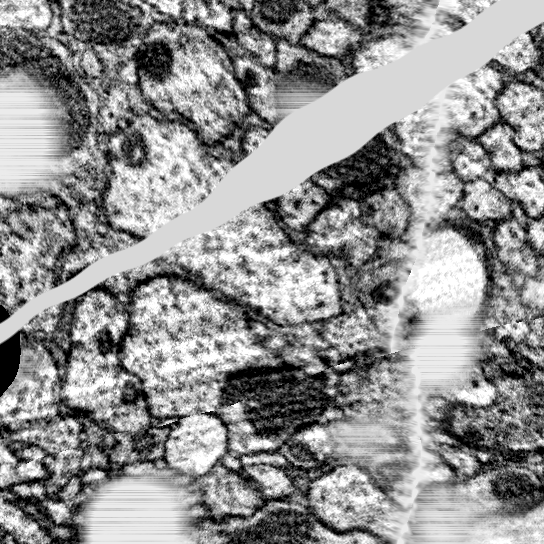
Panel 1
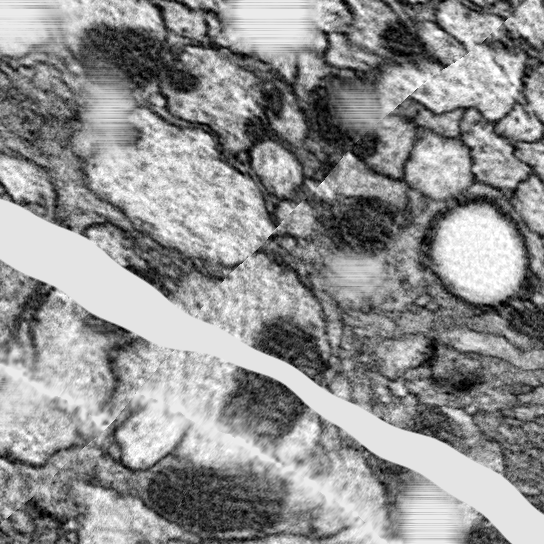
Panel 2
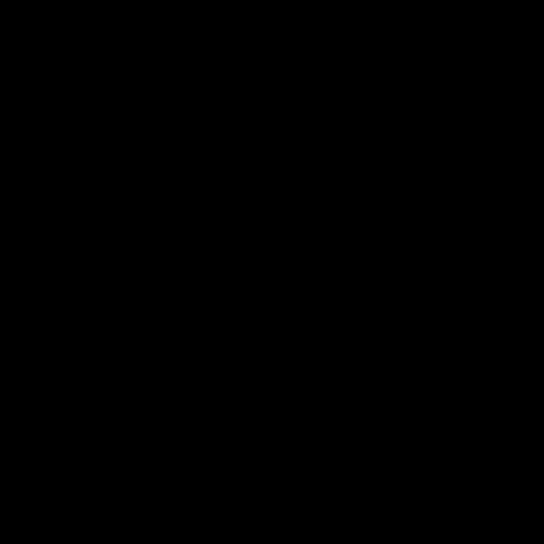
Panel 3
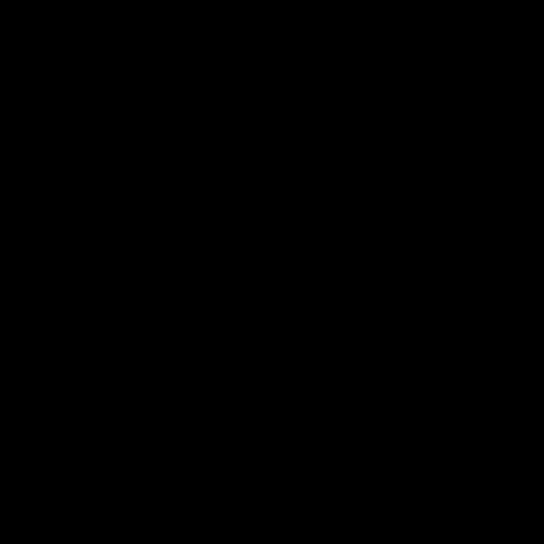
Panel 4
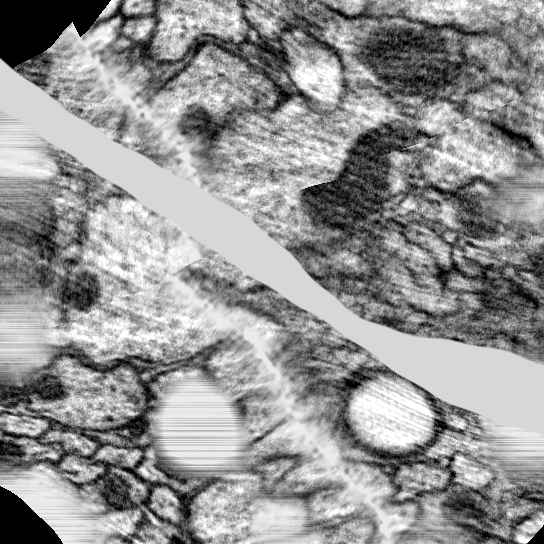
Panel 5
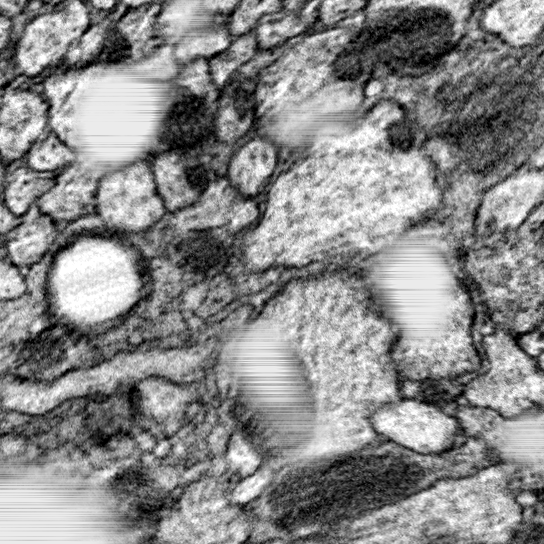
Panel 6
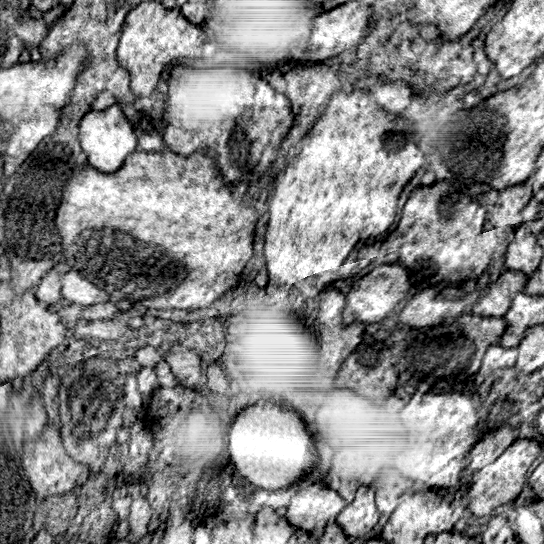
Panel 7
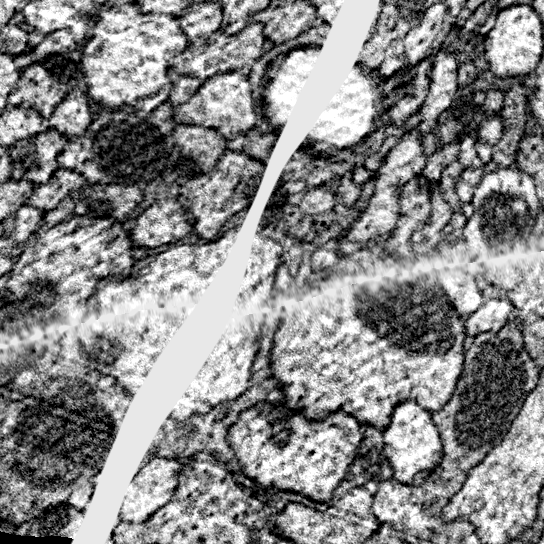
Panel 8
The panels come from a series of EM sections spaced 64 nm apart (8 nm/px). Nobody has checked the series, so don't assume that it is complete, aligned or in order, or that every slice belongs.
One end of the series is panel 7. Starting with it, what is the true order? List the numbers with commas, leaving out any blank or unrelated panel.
7, 2, 6, 8, 5, 1

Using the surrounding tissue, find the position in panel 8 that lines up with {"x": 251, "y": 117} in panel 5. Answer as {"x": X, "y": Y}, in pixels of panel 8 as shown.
{"x": 326, "y": 416}

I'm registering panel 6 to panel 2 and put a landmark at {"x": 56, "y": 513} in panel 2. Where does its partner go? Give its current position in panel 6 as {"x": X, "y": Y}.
{"x": 543, "y": 486}

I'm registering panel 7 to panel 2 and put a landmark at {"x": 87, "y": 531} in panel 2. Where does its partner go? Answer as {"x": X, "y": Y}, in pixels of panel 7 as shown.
{"x": 27, "y": 74}

